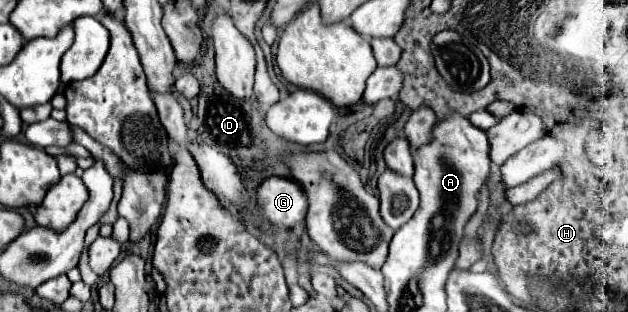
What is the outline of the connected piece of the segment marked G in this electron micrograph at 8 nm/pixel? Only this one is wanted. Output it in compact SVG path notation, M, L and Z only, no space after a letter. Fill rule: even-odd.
M269 177L257 189L257 203L269 223L291 229L305 221L309 199L303 187L289 177Z

